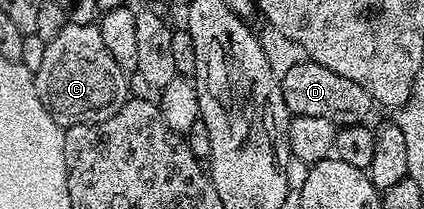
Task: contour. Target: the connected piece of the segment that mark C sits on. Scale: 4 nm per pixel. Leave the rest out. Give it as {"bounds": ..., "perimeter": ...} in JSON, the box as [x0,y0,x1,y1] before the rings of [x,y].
{"bounds":[34,22,129,125],"perimeter":[[[65,22],[64,28],[47,40],[43,47],[44,52],[40,55],[40,64],[37,65],[36,71],[34,67],[36,98],[42,101],[45,112],[51,115],[53,120],[64,125],[106,121],[106,117],[114,117],[114,113],[118,113],[118,109],[122,109],[122,105],[128,102],[129,76],[118,65],[118,61],[110,57],[110,49],[106,49],[106,41],[102,41],[102,33],[95,22]]]}

